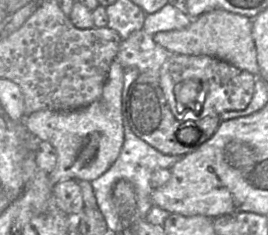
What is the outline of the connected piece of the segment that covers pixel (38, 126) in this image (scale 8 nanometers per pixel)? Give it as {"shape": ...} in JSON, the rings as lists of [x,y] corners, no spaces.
{"shape":[[[113,60],[105,81],[101,98],[87,107],[73,111],[40,110],[24,118],[30,134],[41,141],[50,142],[56,150],[55,168],[48,174],[51,186],[74,179],[92,182],[104,174],[118,158],[123,142],[122,89],[124,69]]]}

